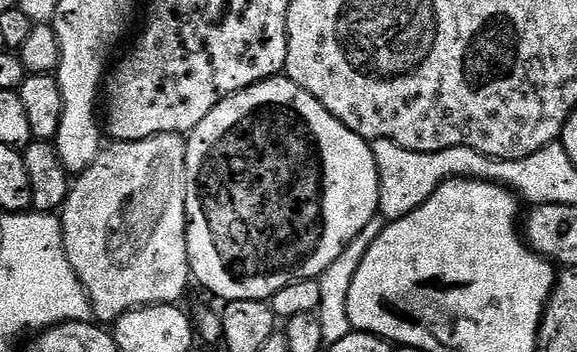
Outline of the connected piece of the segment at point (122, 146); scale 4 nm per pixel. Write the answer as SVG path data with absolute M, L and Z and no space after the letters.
M164 133L138 141L119 141L102 148L95 160L82 173L76 174L75 180L70 184L69 197L59 213L63 247L67 255L67 263L75 271L79 283L89 296L93 308L94 318L101 323L112 323L133 309L143 309L146 305L171 305L180 302L185 288L191 285L191 270L189 256L187 255L187 235L185 234L185 200L187 199L187 163L185 162L185 147L187 141L184 136L176 133Z

